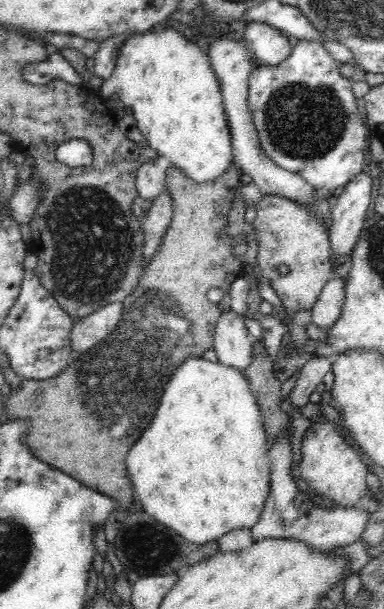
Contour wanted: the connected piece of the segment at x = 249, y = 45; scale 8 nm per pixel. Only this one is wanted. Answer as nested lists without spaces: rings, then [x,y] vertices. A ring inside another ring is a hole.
[[[266,23],[243,24],[239,40],[248,51],[255,54],[255,60],[266,66],[279,65],[290,54],[290,43],[277,28]]]

